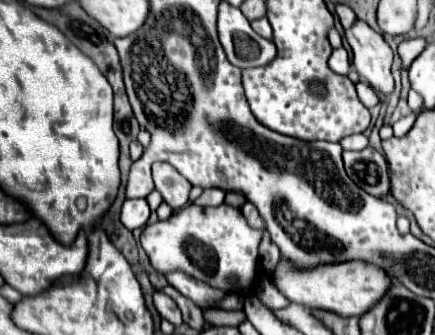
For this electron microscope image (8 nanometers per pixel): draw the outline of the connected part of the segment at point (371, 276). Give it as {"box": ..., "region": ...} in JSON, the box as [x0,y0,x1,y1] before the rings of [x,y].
{"box":[272,260,390,316],"region":[[[280,260],[272,272],[272,282],[280,294],[290,302],[302,304],[308,308],[322,308],[336,312],[340,316],[362,316],[370,310],[390,288],[390,280],[382,268],[358,260],[358,262],[340,262],[340,264],[322,264],[312,266],[310,270],[300,270],[288,260]]]}

